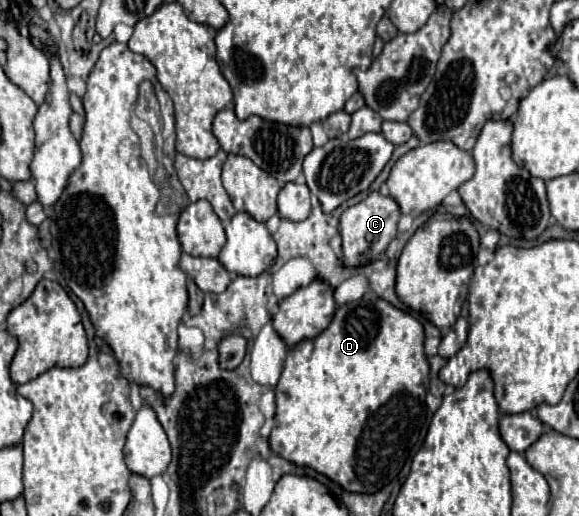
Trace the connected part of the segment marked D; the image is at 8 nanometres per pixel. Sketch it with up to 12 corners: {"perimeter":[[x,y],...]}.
{"perimeter":[[377,295],[297,343],[271,449],[375,493],[427,421],[423,325]]}

